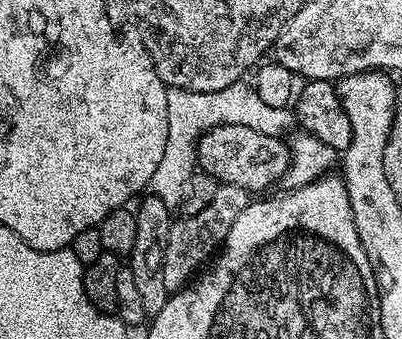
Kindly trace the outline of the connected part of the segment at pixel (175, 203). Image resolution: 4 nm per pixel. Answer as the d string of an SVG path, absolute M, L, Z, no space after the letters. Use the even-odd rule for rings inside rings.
M247 81L231 83L223 90L188 91L181 88L169 88L167 94L167 140L165 153L154 170L149 189L164 202L168 208L177 209L184 194L184 188L197 169L196 147L203 133L218 125L250 126L258 133L271 136L285 135L290 126L295 125L295 113L288 108L270 107L262 101L256 88Z

